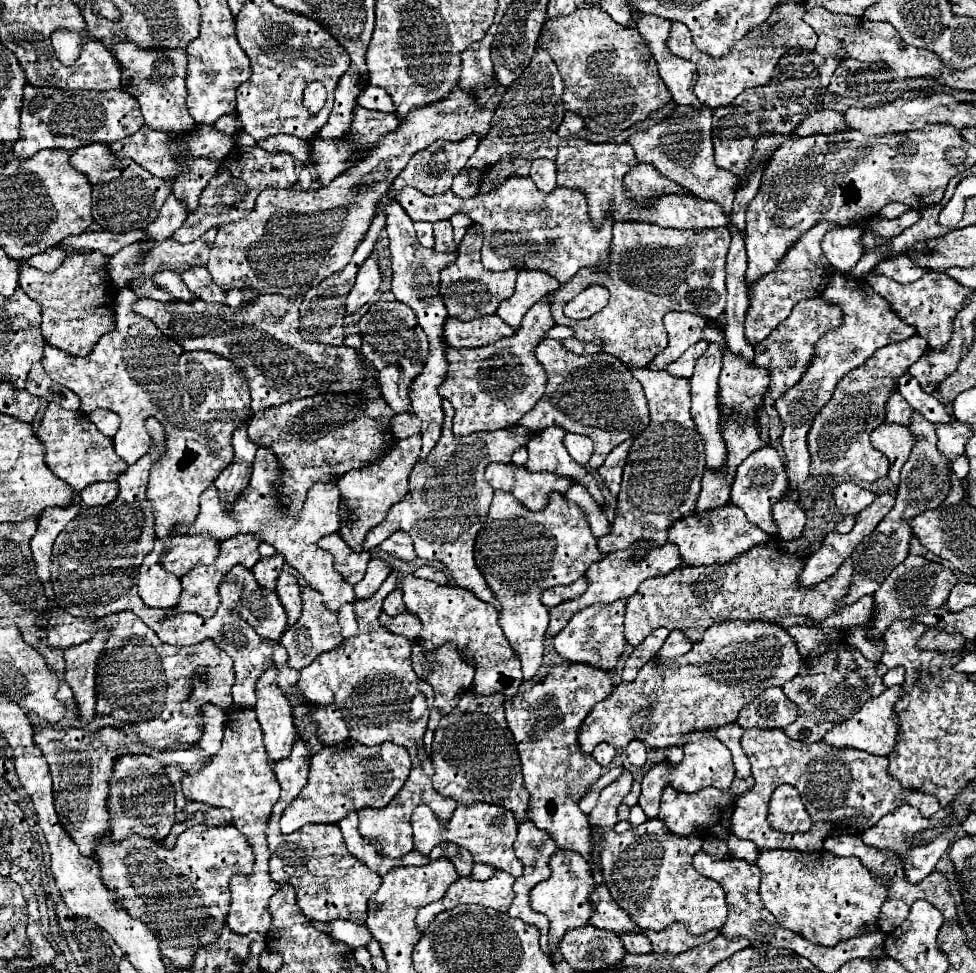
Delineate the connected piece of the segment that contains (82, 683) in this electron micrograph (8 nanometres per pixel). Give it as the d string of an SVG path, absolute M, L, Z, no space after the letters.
M109 628L93 632L91 640L75 644L65 650L65 680L69 682L75 702L79 706L81 720L91 720L95 716L95 672L101 652L107 644Z

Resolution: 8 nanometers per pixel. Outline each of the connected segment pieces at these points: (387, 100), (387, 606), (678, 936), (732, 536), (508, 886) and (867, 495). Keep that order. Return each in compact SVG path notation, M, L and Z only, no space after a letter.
M367 86L361 94L359 94L359 106L365 106L369 110L381 110L381 112L395 112L393 100L391 96L387 96L387 92L383 88L375 88L375 86Z
M393 590L385 600L383 600L383 612L389 616L397 616L399 612L405 612L405 604L403 604L403 596L397 590Z
M673 924L671 928L663 930L663 932L655 932L655 930L647 930L645 936L651 940L653 944L653 952L657 954L663 954L663 952L669 952L669 954L681 954L681 952L687 952L703 942L709 942L717 936L719 932L717 930L711 930L711 932L705 932L703 936L691 936L681 924Z
M727 504L717 508L715 512L707 512L707 516L687 516L671 526L669 542L679 546L681 558L687 566L713 566L713 564L729 564L737 556L745 554L749 548L767 544L771 534L763 532L759 526L747 522L745 514L735 506Z
M497 870L489 880L473 880L471 876L461 876L449 886L441 900L431 902L417 912L417 926L419 930L425 930L435 914L455 908L457 904L481 904L499 912L507 912L513 900L513 882L515 878L503 870Z
M843 482L833 490L833 498L841 514L857 516L857 510L867 508L875 500L875 494L869 490L863 490L853 482Z

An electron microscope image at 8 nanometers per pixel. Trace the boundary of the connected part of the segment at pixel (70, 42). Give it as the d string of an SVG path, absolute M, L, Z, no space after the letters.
M59 30L59 32L55 32L55 36L51 36L51 40L53 40L55 54L63 64L75 62L75 58L79 56L79 48L81 48L79 36L75 36L73 32L67 32L67 30Z

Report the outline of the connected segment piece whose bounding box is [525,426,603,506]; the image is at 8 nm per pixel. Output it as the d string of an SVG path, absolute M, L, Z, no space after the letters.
M549 426L539 432L533 432L533 436L527 442L529 460L525 468L531 472L547 470L561 476L571 476L575 482L587 486L593 498L603 506L603 496L601 496L601 490L597 488L595 478L587 472L587 468L571 460L563 444L563 436L565 436L565 430L561 426Z

